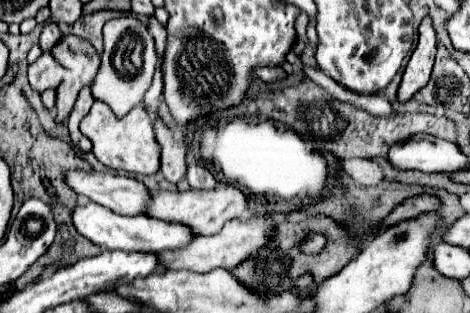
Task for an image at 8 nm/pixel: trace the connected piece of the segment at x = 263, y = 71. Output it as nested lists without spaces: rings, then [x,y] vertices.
[[[263,66],[263,68],[255,68],[253,74],[263,80],[263,82],[275,82],[275,80],[281,80],[285,78],[285,72],[281,66]]]

